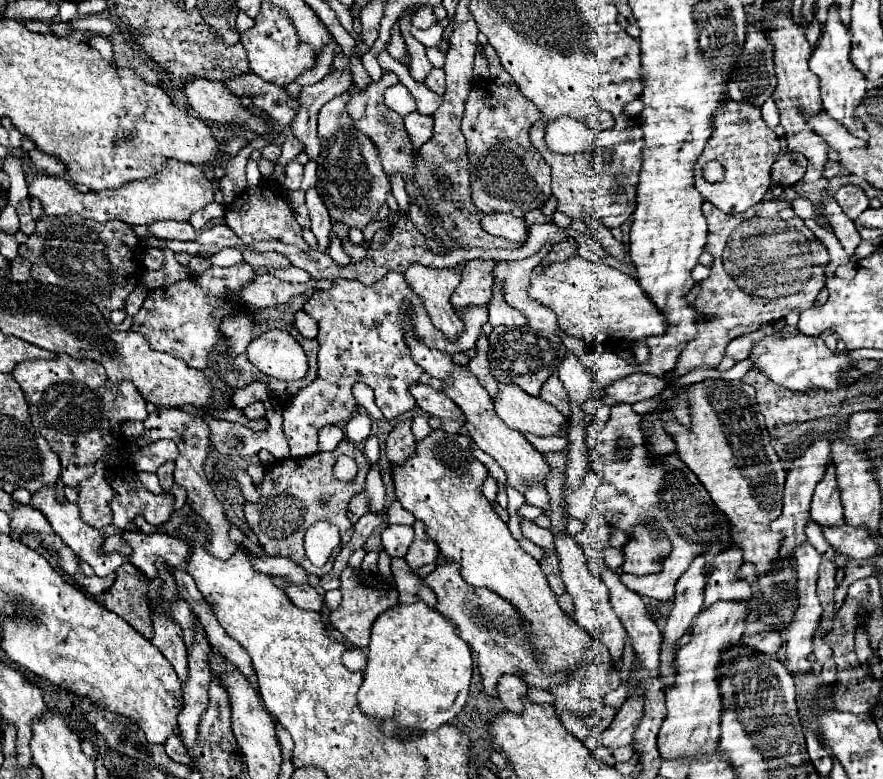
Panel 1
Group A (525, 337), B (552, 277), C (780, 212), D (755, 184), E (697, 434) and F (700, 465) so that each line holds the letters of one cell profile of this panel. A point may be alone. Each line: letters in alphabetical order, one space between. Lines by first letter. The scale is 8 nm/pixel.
A
B
C
D
E F

